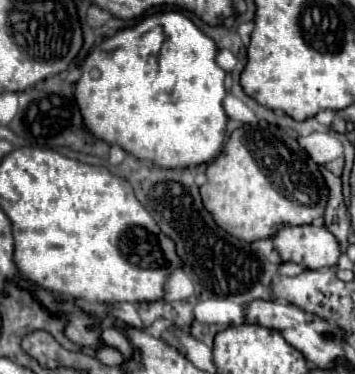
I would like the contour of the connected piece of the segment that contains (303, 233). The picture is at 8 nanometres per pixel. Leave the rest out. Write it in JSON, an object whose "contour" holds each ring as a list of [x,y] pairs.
{"contour":[[[285,226],[271,238],[273,248],[283,262],[319,270],[339,262],[339,244],[323,226]]]}

